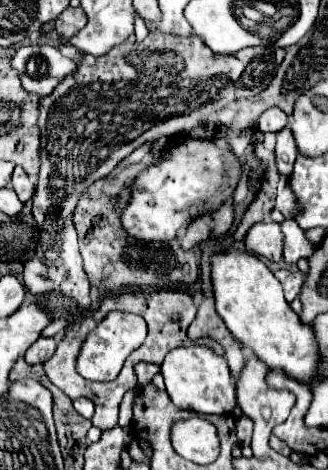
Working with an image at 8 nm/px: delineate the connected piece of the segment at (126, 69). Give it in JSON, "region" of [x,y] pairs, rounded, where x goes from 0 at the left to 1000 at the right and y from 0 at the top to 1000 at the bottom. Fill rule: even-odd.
{"region":[[[457,70],[433,91],[378,87],[335,104],[317,121],[256,117],[256,134],[238,143],[232,160],[207,160],[159,202],[122,215],[122,279],[128,279],[128,355],[116,377],[116,398],[98,419],[104,466],[122,483],[122,517],[104,551],[73,564],[73,606],[110,632],[146,632],[159,623],[189,623],[213,632],[238,653],[274,653],[274,598],[250,572],[250,547],[238,534],[232,487],[220,479],[220,449],[250,411],[293,385],[323,377],[372,338],[384,338],[415,313],[445,300],[476,300],[488,291],[524,291],[555,279],[579,279],[610,266],[610,253],[671,236],[689,219],[738,206],[774,206],[817,185],[841,143],[866,126],[866,104],[848,100],[756,100],[707,117],[665,117],[634,104],[634,96],[585,79],[518,79]]]}

